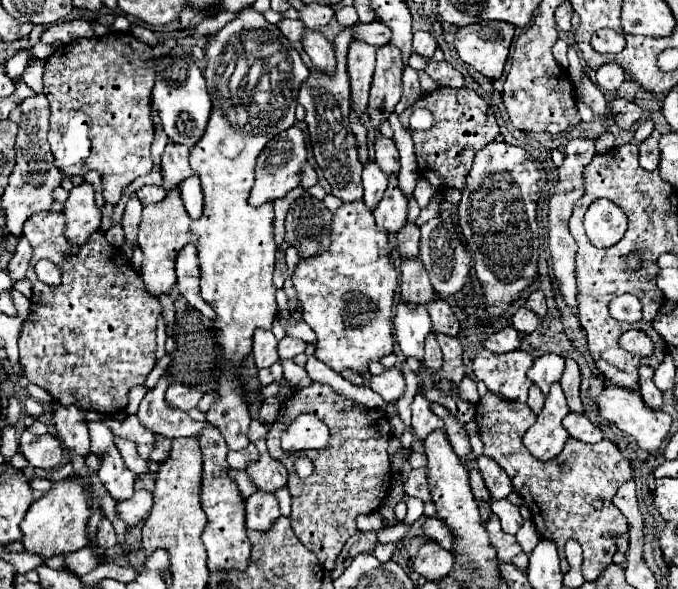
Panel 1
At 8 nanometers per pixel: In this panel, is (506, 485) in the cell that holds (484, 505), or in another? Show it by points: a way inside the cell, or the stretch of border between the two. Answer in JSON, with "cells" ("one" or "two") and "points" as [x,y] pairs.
{"cells":"two","points":[[477,468],[480,471],[482,478],[484,479],[484,484],[486,485],[486,488],[489,490],[492,500]]}

